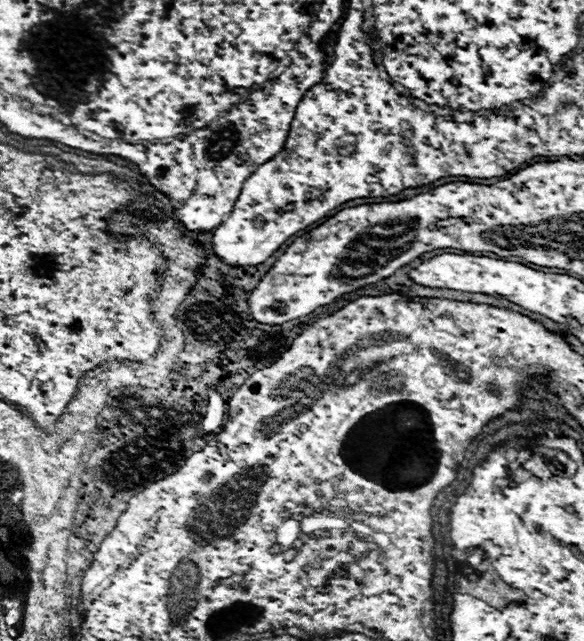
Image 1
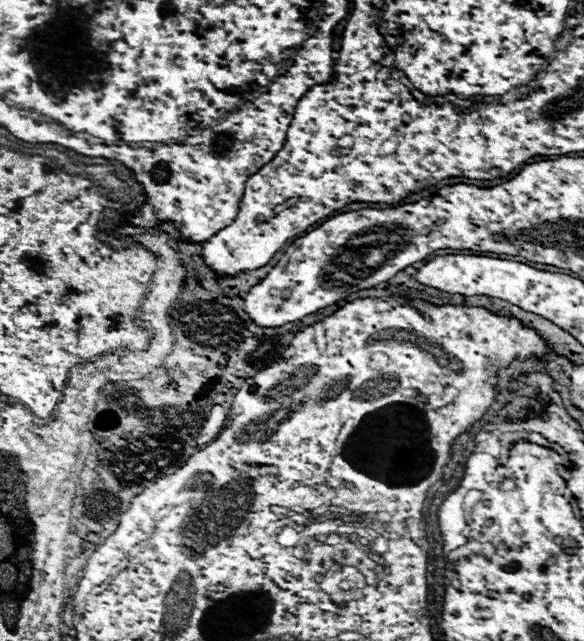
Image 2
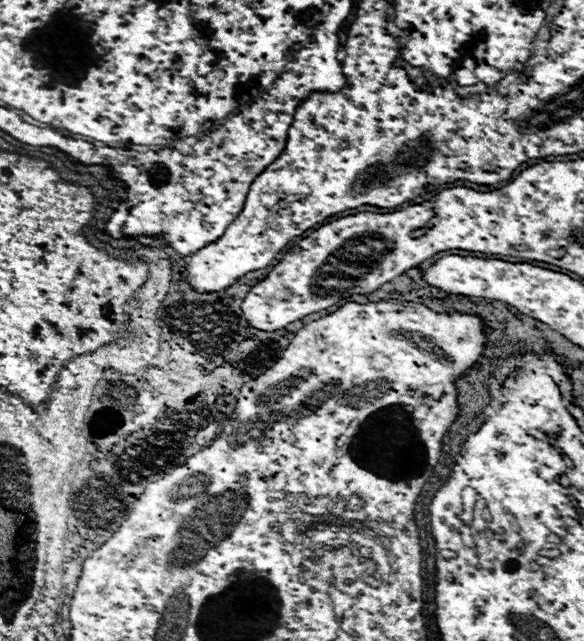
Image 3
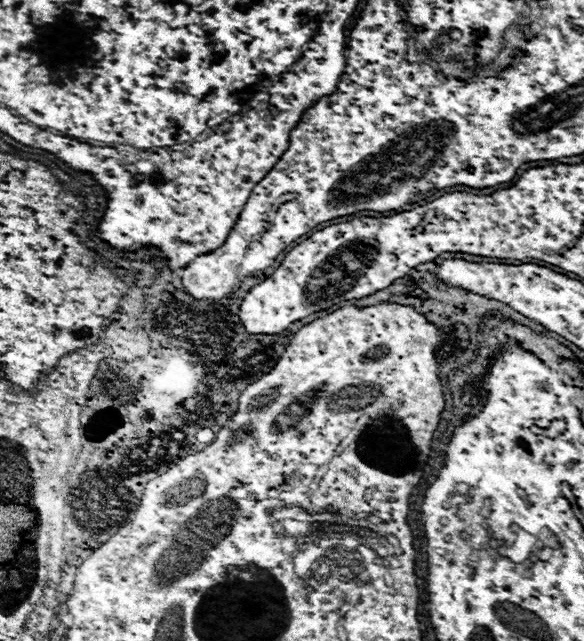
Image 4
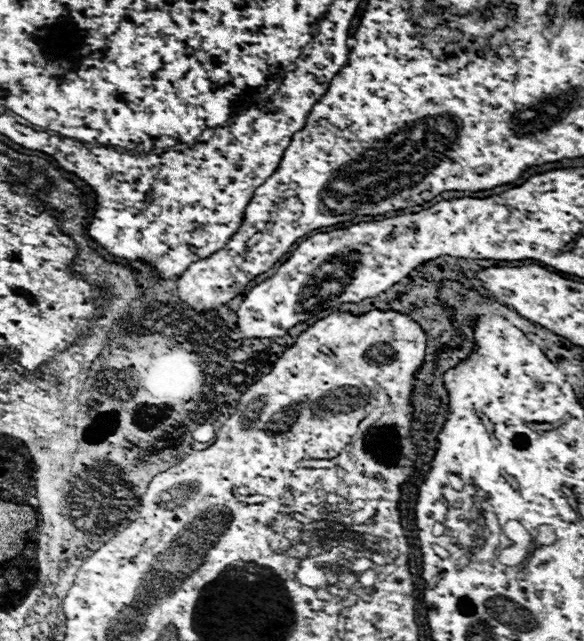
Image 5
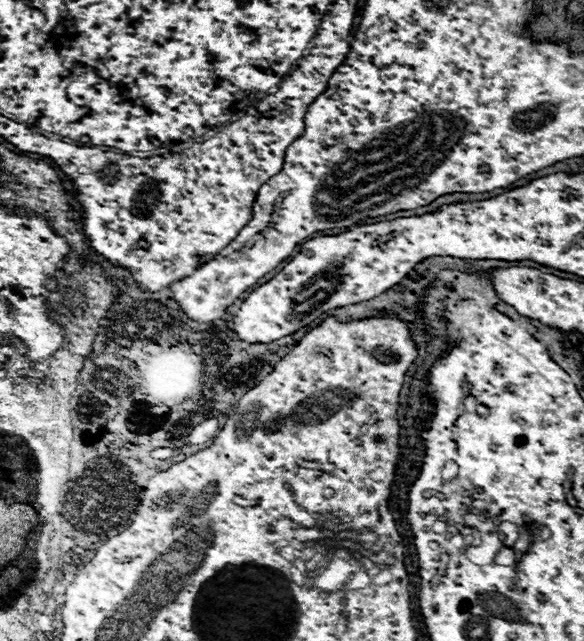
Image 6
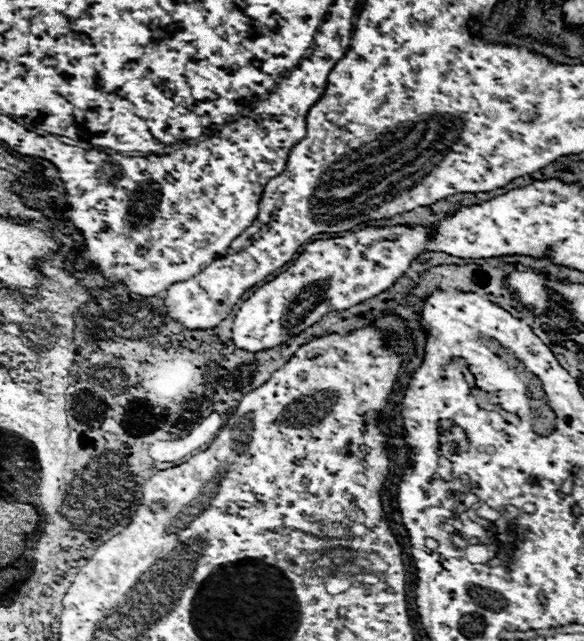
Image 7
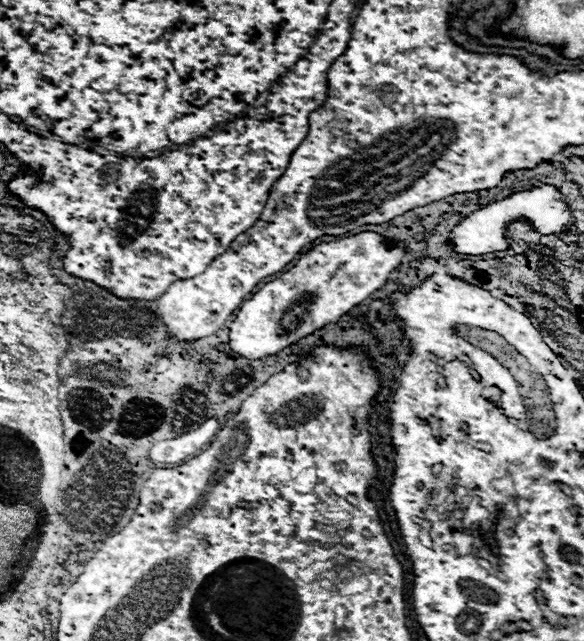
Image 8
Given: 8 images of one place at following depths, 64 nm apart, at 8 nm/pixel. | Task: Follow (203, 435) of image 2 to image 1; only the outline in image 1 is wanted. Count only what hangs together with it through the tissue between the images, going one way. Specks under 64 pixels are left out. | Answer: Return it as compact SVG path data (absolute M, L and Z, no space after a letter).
M210 392L210 398L208 398L208 412L204 416L204 422L202 422L202 434L210 434L210 432L218 432L220 426L224 424L226 420L226 404L224 400L220 398L218 392Z

